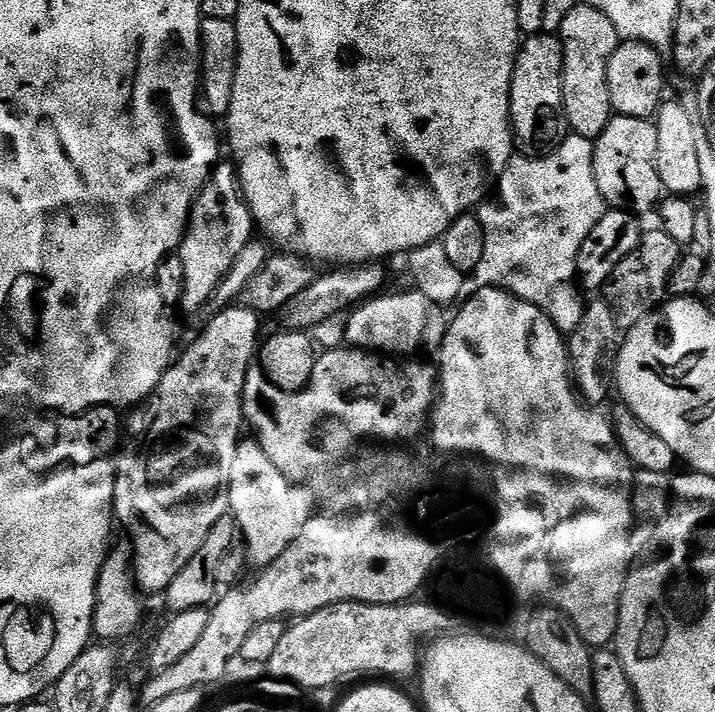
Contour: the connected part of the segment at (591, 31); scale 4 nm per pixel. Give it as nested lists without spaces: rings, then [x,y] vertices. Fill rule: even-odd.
[[[581,2],[566,14],[558,33],[564,51],[564,119],[575,135],[595,141],[612,121],[613,111],[608,85],[608,67],[614,50],[621,44],[620,35],[614,30],[614,22]]]

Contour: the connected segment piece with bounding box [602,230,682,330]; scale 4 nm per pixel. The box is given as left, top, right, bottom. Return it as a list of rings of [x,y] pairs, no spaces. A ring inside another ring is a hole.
[[[653,230],[645,231],[640,237],[638,246],[614,266],[614,274],[610,274],[607,284],[602,289],[603,299],[614,310],[616,323],[621,329],[633,328],[642,318],[655,312],[668,296],[668,283],[674,266],[678,266],[682,255],[682,245],[674,242],[670,234]]]

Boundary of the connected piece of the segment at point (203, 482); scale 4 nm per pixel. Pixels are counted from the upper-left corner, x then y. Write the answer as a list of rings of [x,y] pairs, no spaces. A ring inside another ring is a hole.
[[[233,306],[223,308],[220,312],[211,313],[208,319],[210,319],[208,325],[197,334],[196,341],[181,356],[179,353],[173,359],[164,372],[162,382],[158,382],[158,386],[148,395],[148,399],[129,415],[133,416],[128,420],[128,437],[125,440],[123,437],[122,447],[114,460],[116,481],[114,482],[112,510],[119,527],[121,524],[128,531],[129,538],[132,539],[132,548],[130,547],[132,575],[136,581],[137,589],[144,594],[147,594],[147,592],[162,594],[165,592],[170,586],[170,582],[174,582],[174,578],[178,578],[178,574],[182,574],[186,562],[190,562],[190,558],[194,558],[204,551],[206,534],[210,534],[214,522],[218,522],[218,518],[229,515],[230,470],[234,463],[236,446],[242,439],[240,427],[243,429],[246,424],[244,419],[244,383],[249,368],[253,367],[254,361],[257,359],[258,349],[262,343],[262,335],[260,336],[260,320],[262,320],[262,316],[261,313],[255,312],[252,308]]]

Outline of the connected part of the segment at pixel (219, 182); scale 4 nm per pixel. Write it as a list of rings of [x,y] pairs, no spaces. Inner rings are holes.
[[[217,163],[208,175],[203,190],[196,195],[192,215],[188,218],[188,229],[184,231],[184,241],[178,249],[182,266],[186,266],[186,286],[182,290],[179,307],[188,312],[196,312],[207,305],[214,290],[218,290],[222,278],[230,274],[234,258],[242,254],[242,246],[254,238],[252,212],[240,190],[240,176],[236,172],[235,163],[224,163]]]

